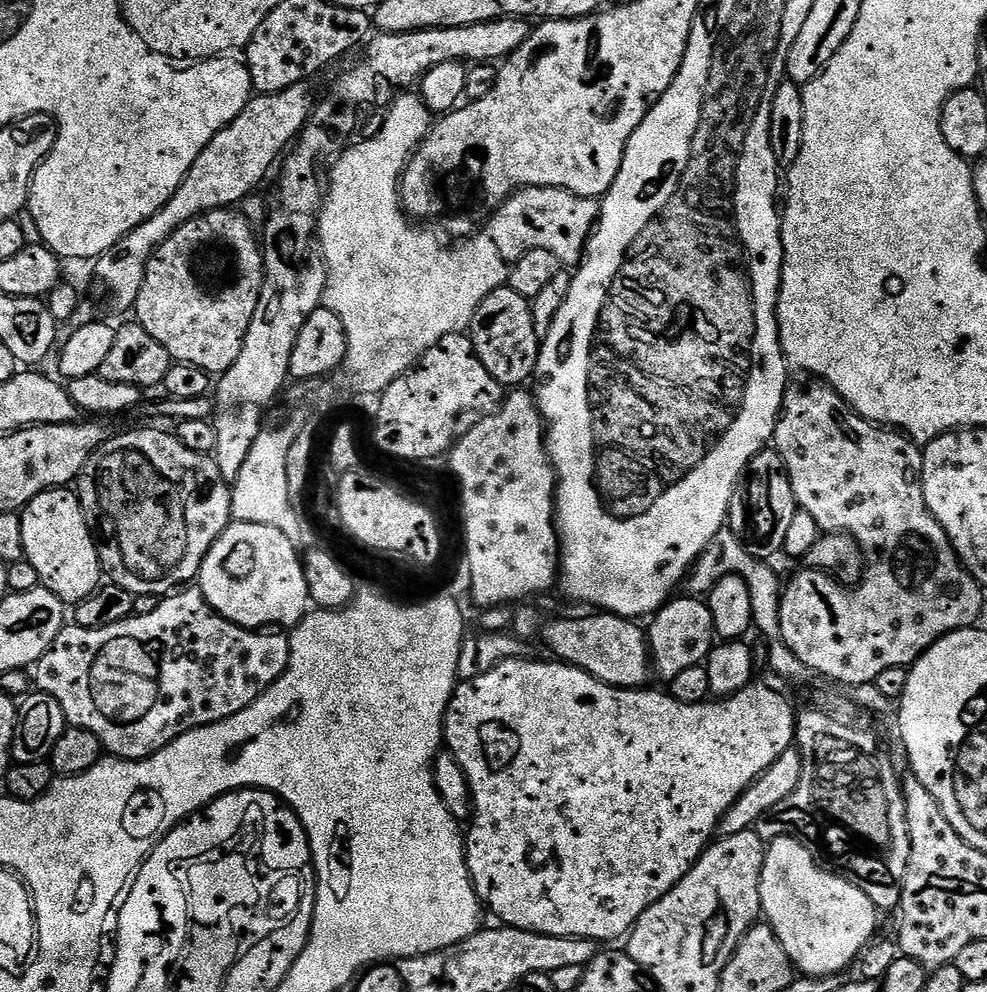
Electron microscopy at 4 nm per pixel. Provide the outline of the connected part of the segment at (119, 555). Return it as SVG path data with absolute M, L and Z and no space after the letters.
M144 428L141 432L124 432L121 436L114 437L113 440L112 437L105 439L104 443L93 452L86 462L83 472L78 477L79 484L80 504L84 507L84 514L88 517L88 523L92 525L96 537L96 549L100 551L101 569L106 573L107 579L111 583L122 586L137 598L143 598L143 596L160 598L195 581L200 575L200 567L206 554L212 549L213 542L228 529L228 525L233 519L232 489L229 481L222 478L215 459L212 456L194 454L194 450L186 450L186 446L182 446L182 442L177 440L171 431L159 432L156 428Z

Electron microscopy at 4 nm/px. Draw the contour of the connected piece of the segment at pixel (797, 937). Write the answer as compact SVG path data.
M779 836L767 845L760 910L791 958L793 969L806 976L843 973L843 968L853 967L861 950L877 935L878 909L864 891L851 879L821 866L808 847L792 836Z

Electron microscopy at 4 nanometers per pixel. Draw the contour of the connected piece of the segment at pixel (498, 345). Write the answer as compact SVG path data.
M507 286L486 294L486 298L476 308L470 335L478 362L490 370L498 383L524 386L527 380L529 383L535 377L542 338L534 330L532 305L522 294Z

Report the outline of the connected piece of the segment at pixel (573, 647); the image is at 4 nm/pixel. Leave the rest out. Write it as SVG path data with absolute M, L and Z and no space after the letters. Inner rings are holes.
M597 611L589 616L573 615L573 620L552 620L543 625L542 639L548 643L553 657L559 658L565 664L586 670L594 678L615 688L643 689L648 679L653 679L654 665L652 653L648 647L648 634L643 627L639 628L637 621L632 618L615 616L612 612Z

